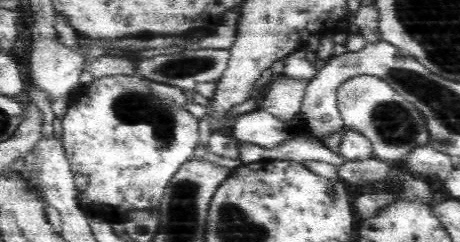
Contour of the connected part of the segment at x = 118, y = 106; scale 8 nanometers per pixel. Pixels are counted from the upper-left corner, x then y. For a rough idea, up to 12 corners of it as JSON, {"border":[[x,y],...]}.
{"border":[[104,75],[62,142],[82,205],[158,208],[192,157],[184,91]]}

